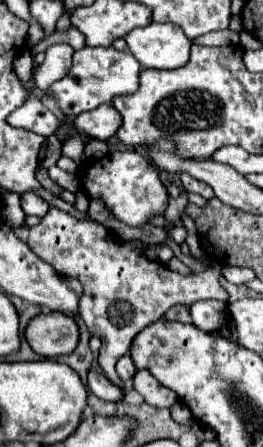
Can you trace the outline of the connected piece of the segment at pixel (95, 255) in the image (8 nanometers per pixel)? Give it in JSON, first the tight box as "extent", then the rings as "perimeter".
{"extent":[29,207,229,391],"perimeter":[[[51,207],[41,223],[31,227],[29,247],[59,273],[81,281],[83,295],[79,301],[79,315],[87,329],[103,341],[97,357],[99,367],[105,377],[123,391],[125,385],[115,373],[115,363],[119,357],[129,353],[131,341],[139,331],[161,319],[161,315],[175,305],[191,305],[199,299],[217,299],[227,303],[229,299],[227,291],[219,283],[221,265],[213,263],[201,273],[183,277],[163,267],[163,263],[147,259],[141,241],[119,241],[103,225],[95,221],[79,221],[57,207]]]}

